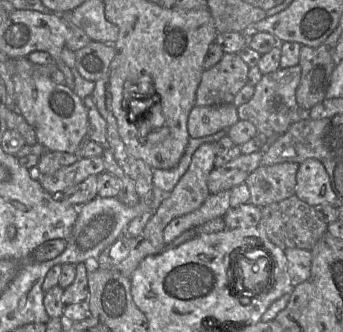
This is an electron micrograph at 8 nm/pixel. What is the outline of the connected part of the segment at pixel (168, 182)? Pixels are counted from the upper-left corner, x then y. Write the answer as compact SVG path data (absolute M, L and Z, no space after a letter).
M227 130L219 131L215 134L204 136L201 138L191 138L188 141L184 155L178 165L172 169L153 169L153 185L154 187L164 191L171 192L176 186L180 178L187 171L194 152L203 143L215 143L220 138L224 137Z

